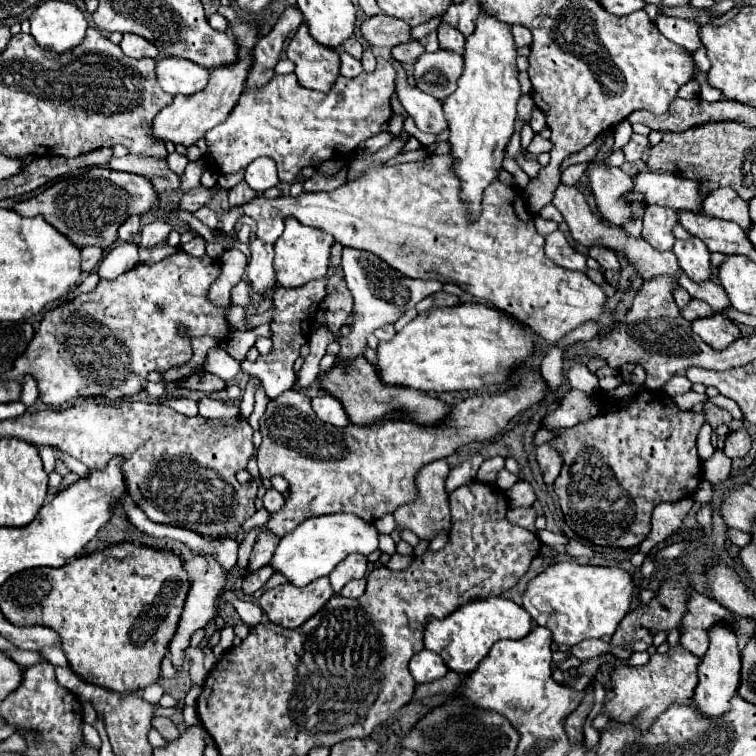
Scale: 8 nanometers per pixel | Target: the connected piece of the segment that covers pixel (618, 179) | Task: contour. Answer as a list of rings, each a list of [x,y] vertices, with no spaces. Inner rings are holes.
[[[602,161],[588,163],[586,175],[602,215],[614,225],[624,225],[632,217],[632,209],[630,203],[620,203],[618,199],[620,195],[632,191],[632,179],[620,167],[610,167]]]

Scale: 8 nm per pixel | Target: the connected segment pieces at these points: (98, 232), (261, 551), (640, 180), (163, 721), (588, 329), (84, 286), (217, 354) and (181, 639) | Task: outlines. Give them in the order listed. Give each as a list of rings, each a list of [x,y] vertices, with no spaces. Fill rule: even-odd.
[[[88,167],[86,171],[76,171],[42,193],[18,201],[14,205],[14,211],[24,217],[44,215],[48,223],[58,227],[60,233],[64,233],[72,243],[76,243],[80,249],[88,245],[100,245],[108,249],[118,237],[118,227],[130,217],[130,215],[142,215],[150,209],[160,205],[160,195],[154,191],[150,179],[142,179],[142,175],[124,173],[124,171],[112,171],[108,167]]]
[[[266,529],[260,531],[258,543],[254,543],[254,551],[252,551],[248,569],[256,571],[256,569],[260,569],[262,565],[270,563],[270,555],[274,555],[274,547],[278,545],[278,539],[280,539],[278,535],[270,535]]]
[[[656,171],[636,173],[634,193],[642,193],[646,205],[660,205],[686,211],[698,211],[704,201],[698,181]]]
[[[154,717],[152,726],[168,741],[174,741],[180,734],[169,718]]]
[[[588,321],[582,325],[582,327],[578,327],[566,335],[566,337],[558,342],[556,346],[562,349],[581,340],[588,341],[594,338],[599,332],[600,328],[598,327],[598,324],[594,321]]]
[[[92,271],[92,273],[88,273],[88,275],[84,277],[84,281],[82,281],[82,283],[80,283],[80,285],[78,285],[76,288],[71,290],[70,295],[66,297],[66,300],[72,301],[81,293],[92,291],[92,289],[98,285],[98,279],[100,279],[100,277],[98,277],[98,271]]]
[[[214,347],[214,349],[210,349],[208,355],[206,355],[204,369],[206,369],[208,373],[218,375],[218,377],[224,379],[224,381],[230,381],[230,379],[234,379],[236,373],[240,371],[240,363],[238,363],[234,357],[230,357],[222,347]]]
[[[208,559],[208,573],[204,579],[192,581],[186,605],[184,605],[184,613],[180,619],[180,627],[178,633],[174,635],[172,643],[170,643],[170,653],[172,653],[172,663],[174,667],[180,671],[182,663],[184,663],[184,649],[188,647],[188,639],[196,629],[206,627],[206,623],[214,617],[214,613],[218,611],[218,595],[224,587],[224,571],[222,567],[212,559]]]

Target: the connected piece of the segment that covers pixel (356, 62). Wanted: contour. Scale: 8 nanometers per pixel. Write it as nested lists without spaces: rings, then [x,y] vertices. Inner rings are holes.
[[[340,51],[340,59],[342,59],[340,73],[342,73],[344,77],[354,77],[354,75],[360,75],[360,73],[362,73],[362,63],[360,63],[360,59],[352,57],[352,55],[346,53],[346,51]]]

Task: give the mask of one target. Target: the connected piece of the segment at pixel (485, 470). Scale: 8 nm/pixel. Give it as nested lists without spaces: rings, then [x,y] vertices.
[[[498,458],[496,460],[485,460],[480,466],[476,479],[480,482],[495,482],[497,474],[505,466],[505,460]]]

